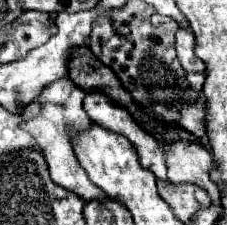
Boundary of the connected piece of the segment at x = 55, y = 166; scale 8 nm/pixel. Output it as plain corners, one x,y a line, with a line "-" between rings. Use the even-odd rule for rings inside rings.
62,78
62,80
54,82
54,84
50,84
50,86
46,86
46,90
42,90
42,94
38,96
38,100
42,102
42,112
34,120
26,122
24,130
32,138
36,138
36,142
42,148
42,154
44,154
44,158
48,162
50,178
58,186
78,194
78,198
82,198
84,202
96,200
98,204
102,204
102,202
106,202
106,196
102,194
102,190
98,190
98,186
94,186
88,180
86,172
82,170
82,166
80,166
80,162
78,162
78,158
74,154
74,148
72,148
72,136
92,128
92,120
88,118
88,114
82,108
84,96
86,94
78,86
74,86
74,82
70,82
70,78

